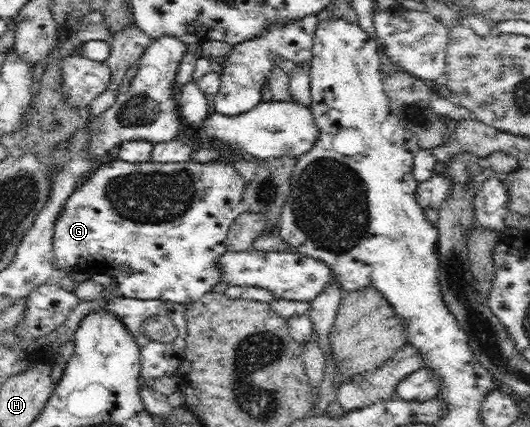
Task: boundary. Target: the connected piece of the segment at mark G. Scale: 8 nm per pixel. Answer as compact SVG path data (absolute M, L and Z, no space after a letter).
M114 158L109 163L98 163L94 170L75 188L75 192L67 198L65 208L57 218L55 229L53 230L53 263L55 263L55 268L66 273L107 274L107 276L115 280L119 294L125 298L139 300L161 299L184 305L195 302L195 300L203 298L207 292L210 292L215 284L219 284L222 281L221 269L217 267L217 262L225 254L225 250L228 249L226 245L227 234L233 222L246 210L242 202L245 185L243 177L233 167L233 163L224 159L216 159L203 164L192 161L131 163Z

